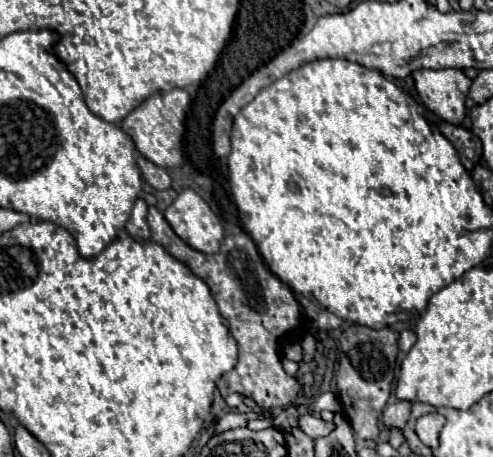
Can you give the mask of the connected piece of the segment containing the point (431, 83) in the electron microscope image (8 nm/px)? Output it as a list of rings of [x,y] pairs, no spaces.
[[[418,69],[414,73],[416,91],[424,107],[452,125],[460,125],[466,115],[466,95],[472,79],[460,69]]]

